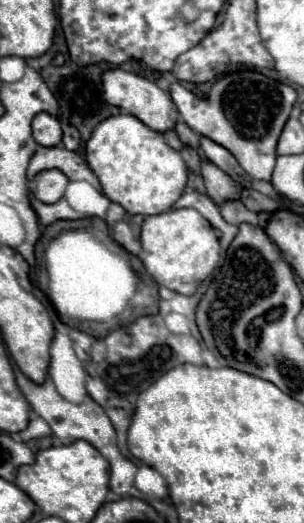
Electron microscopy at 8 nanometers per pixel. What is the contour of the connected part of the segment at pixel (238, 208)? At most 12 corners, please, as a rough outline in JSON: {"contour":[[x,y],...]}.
{"contour":[[226,201],[220,211],[232,225],[258,225],[258,213],[242,201]]}

